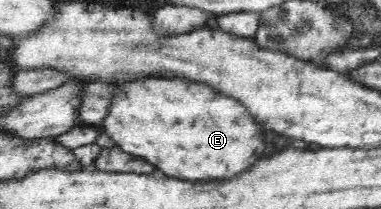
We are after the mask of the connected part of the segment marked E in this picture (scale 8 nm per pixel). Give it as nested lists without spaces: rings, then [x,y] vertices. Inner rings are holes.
[[[150,78],[118,84],[109,115],[101,124],[111,141],[125,153],[143,158],[161,174],[188,182],[224,182],[255,165],[265,151],[264,129],[235,98],[223,95],[206,83],[181,79]]]

